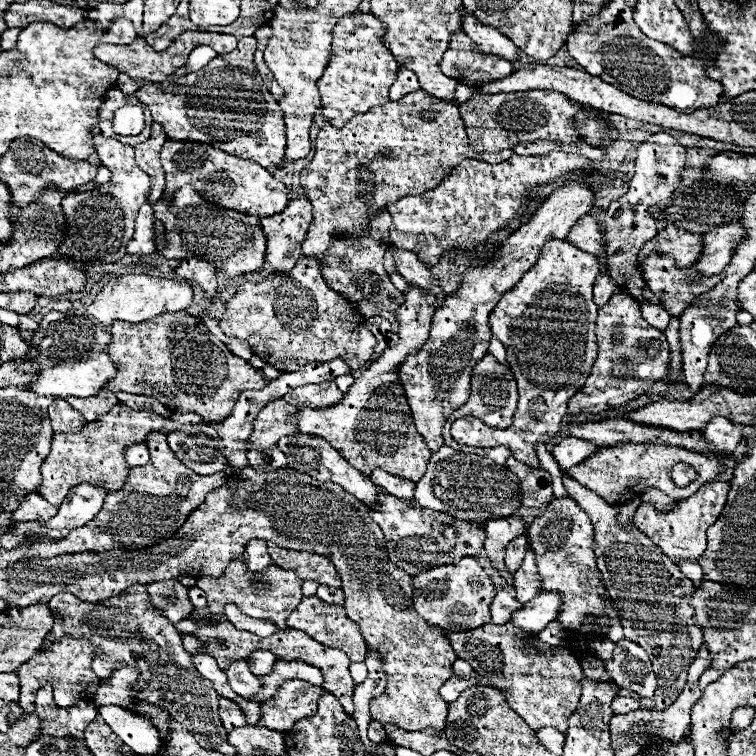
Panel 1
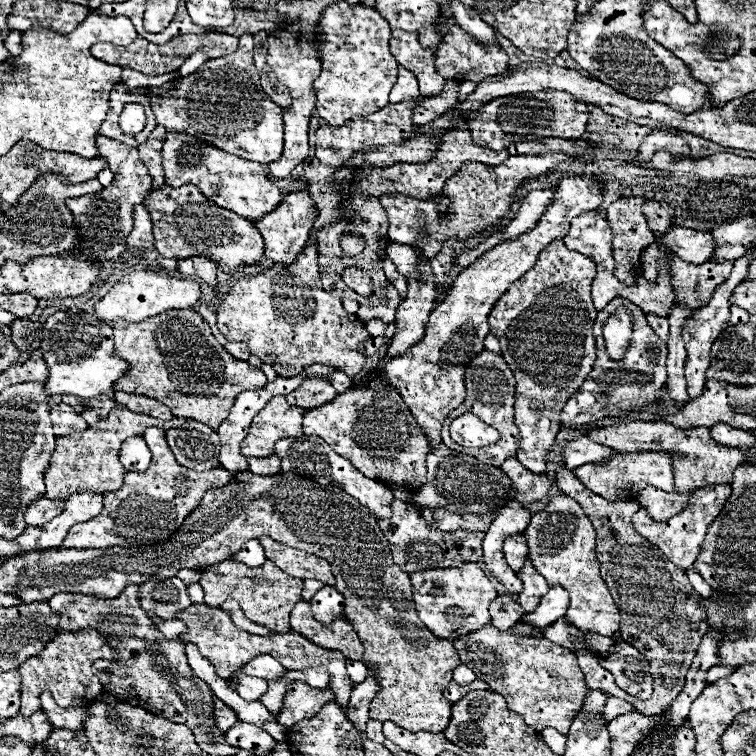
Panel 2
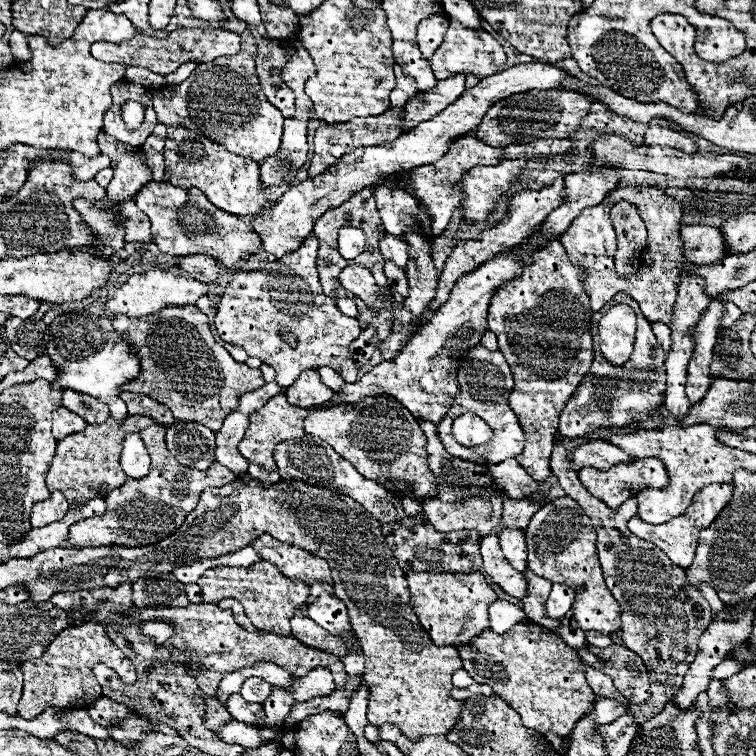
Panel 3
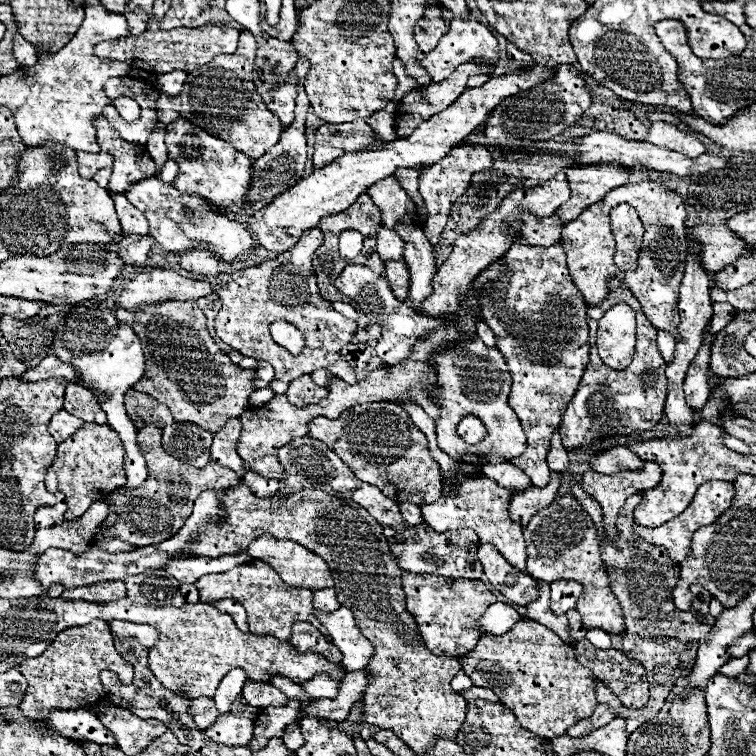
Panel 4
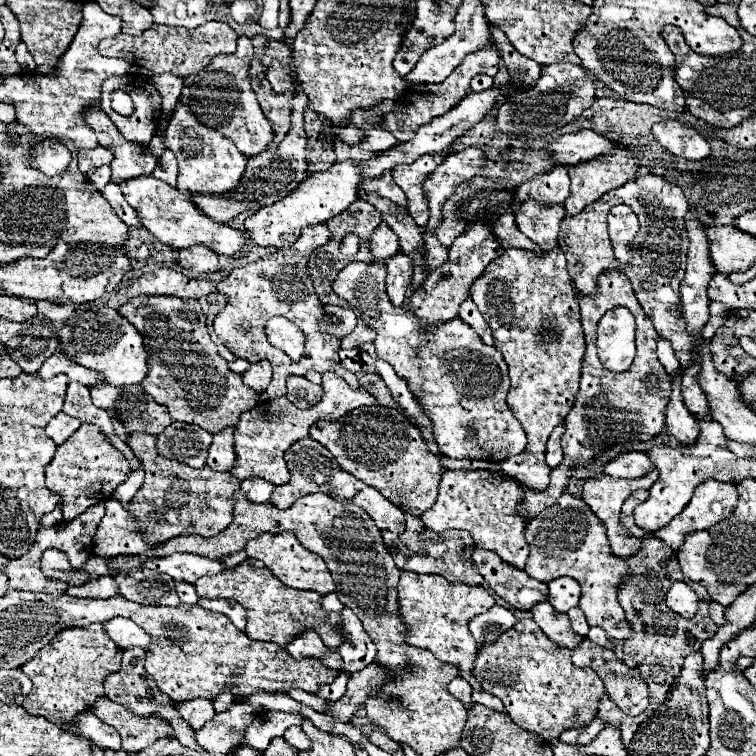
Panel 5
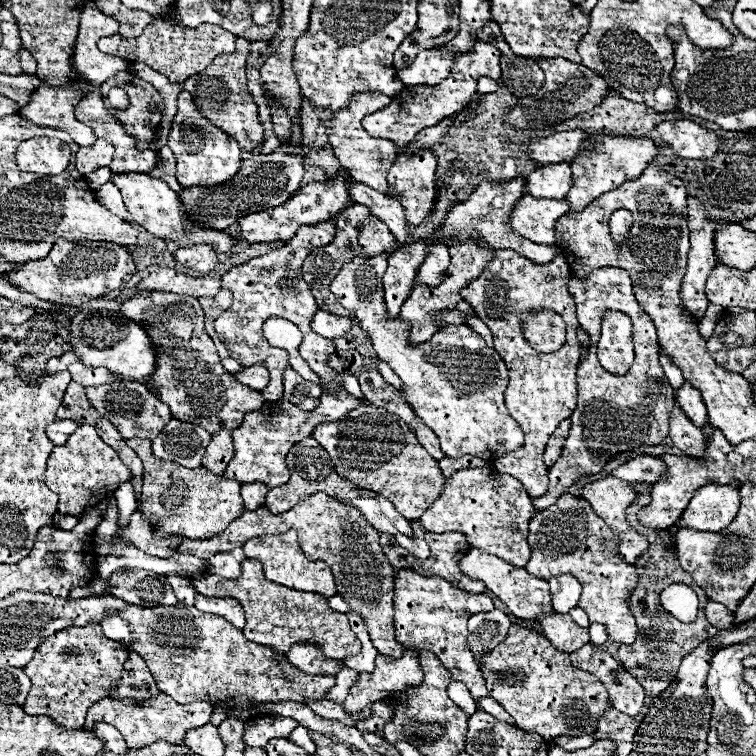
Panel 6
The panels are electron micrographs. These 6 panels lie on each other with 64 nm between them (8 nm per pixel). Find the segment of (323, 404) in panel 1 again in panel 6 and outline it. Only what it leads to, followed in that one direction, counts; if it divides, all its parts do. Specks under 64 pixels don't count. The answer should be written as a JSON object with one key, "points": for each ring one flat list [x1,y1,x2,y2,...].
{"points":[[292,368,284,370,284,400,296,404,302,410,314,410,320,404,320,396,322,396,322,388,314,382,304,380,302,376,298,376]]}

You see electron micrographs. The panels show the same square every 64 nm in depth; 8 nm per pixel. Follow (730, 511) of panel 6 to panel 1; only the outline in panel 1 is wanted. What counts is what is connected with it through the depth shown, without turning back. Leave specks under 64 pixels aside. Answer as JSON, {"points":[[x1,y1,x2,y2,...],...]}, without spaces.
{"points":[[708,482,708,484,700,486,700,490,696,494,692,494,690,498,680,500,678,506,668,514,658,514,654,510,654,506,640,504,632,522,656,546,660,546,662,552,672,562,680,562,680,560,696,562,702,556,702,552,706,550,706,530,708,530,710,524,714,524,714,520,718,520,722,508,726,504,728,490,730,490,728,482]]}

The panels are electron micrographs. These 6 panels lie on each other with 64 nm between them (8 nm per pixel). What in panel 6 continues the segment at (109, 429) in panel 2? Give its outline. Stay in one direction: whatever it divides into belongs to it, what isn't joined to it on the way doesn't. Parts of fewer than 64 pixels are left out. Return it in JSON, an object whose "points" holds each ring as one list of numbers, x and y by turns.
{"points":[[88,424,80,426,62,448,56,446,48,458,46,486,60,496,58,510,62,514,82,514,100,500,106,500,106,496,112,496,118,484,128,482,132,478,130,470,116,456,118,454,98,438,96,428]]}

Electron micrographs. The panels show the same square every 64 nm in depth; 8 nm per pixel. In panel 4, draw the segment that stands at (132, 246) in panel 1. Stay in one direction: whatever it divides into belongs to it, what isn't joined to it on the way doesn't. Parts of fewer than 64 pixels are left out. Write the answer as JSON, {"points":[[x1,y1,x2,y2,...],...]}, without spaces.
{"points":[[110,192,110,198,114,200,116,206,116,214,122,222,124,228,124,236,132,236,132,234,148,234,148,220,142,216,142,212,138,212,138,208,134,208,124,194,116,194]]}

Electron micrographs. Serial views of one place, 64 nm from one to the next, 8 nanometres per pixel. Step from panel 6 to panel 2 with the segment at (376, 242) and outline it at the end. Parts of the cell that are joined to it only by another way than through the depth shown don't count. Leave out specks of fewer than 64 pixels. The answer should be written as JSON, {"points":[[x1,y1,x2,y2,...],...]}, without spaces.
{"points":[[386,242,386,256,396,264,398,272,402,272,404,276,418,276,416,272,416,250,410,248,408,244,398,244,398,242]]}

